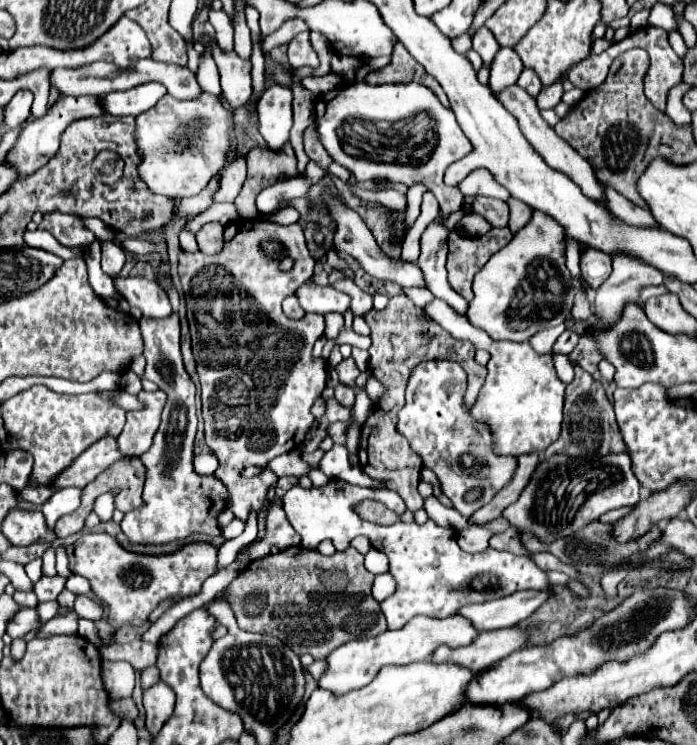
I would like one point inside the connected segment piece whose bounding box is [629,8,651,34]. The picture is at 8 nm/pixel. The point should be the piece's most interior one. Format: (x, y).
(639, 20)

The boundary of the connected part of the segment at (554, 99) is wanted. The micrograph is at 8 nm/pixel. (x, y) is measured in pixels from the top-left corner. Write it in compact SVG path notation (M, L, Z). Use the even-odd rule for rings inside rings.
M565 74L559 82L551 84L549 88L543 88L543 90L539 92L539 96L537 96L537 106L539 106L539 110L555 108L555 106L559 104L559 98L561 98L561 94L563 94L563 80L565 80L565 78L567 78L567 74Z

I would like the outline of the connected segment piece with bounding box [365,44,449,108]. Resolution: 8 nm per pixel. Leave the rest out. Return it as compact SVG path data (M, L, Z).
M397 44L395 46L395 52L393 52L393 62L385 68L379 68L375 72L371 72L367 78L365 78L367 84L387 84L387 82L419 82L427 88L431 88L443 106L449 108L449 100L443 92L443 88L439 86L439 82L435 82L427 72L425 68L405 50L405 46Z

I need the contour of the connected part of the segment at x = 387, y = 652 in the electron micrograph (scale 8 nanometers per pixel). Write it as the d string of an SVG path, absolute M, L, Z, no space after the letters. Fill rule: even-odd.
M415 616L415 618L411 618L411 622L407 622L399 630L393 630L393 632L387 630L379 636L373 636L367 640L353 640L353 642L347 642L345 646L337 648L327 658L329 670L321 676L319 686L333 690L335 694L363 688L377 676L377 672L383 666L389 666L389 664L403 666L403 664L411 664L411 662L419 662L419 660L429 660L439 646L461 648L461 646L471 644L477 636L479 636L479 630L471 624L471 620L461 618L461 616L451 616L451 618Z

